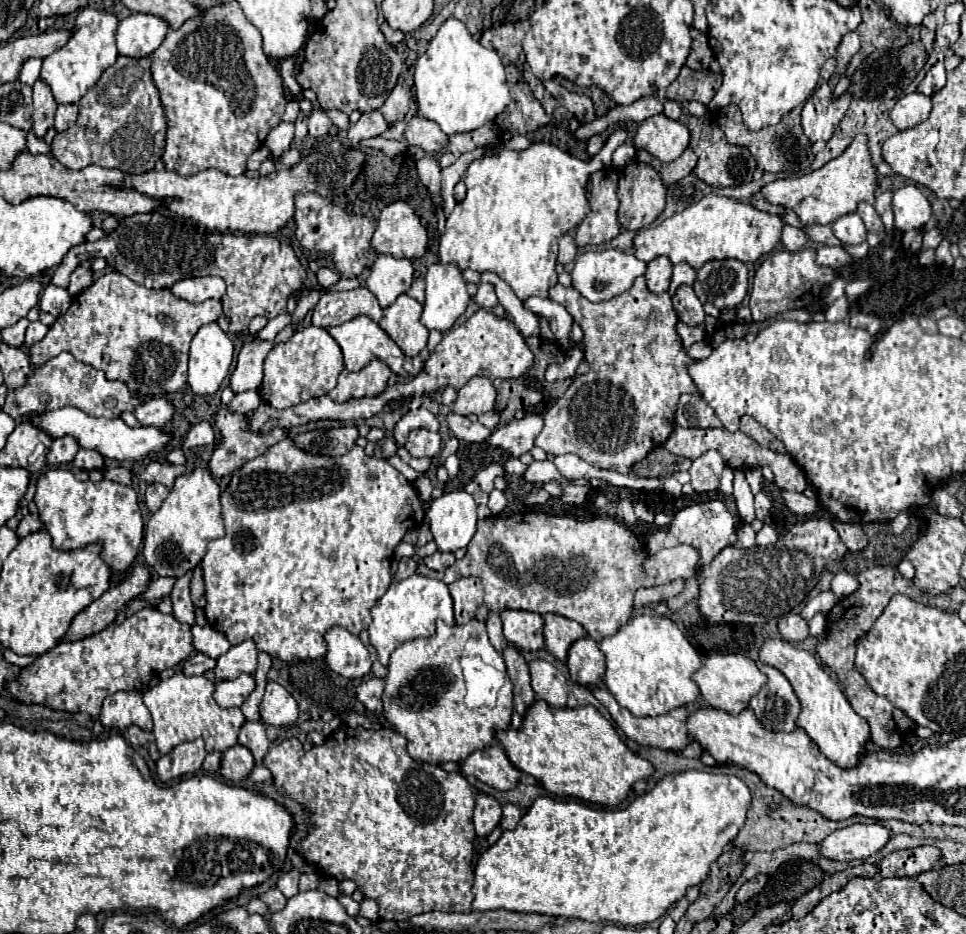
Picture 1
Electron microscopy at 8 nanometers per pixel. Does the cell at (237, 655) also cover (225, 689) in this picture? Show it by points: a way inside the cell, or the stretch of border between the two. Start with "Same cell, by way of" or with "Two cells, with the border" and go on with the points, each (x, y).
Two cells, with the border (216, 681), (233, 680), (234, 678), (238, 678), (238, 676), (240, 676), (240, 674), (243, 673), (253, 675)

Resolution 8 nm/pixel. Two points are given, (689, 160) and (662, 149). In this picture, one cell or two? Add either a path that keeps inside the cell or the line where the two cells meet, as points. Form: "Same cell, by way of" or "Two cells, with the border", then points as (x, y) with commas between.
Two cells, with the border (637, 151), (646, 151), (657, 161), (670, 163), (679, 158), (689, 145)

